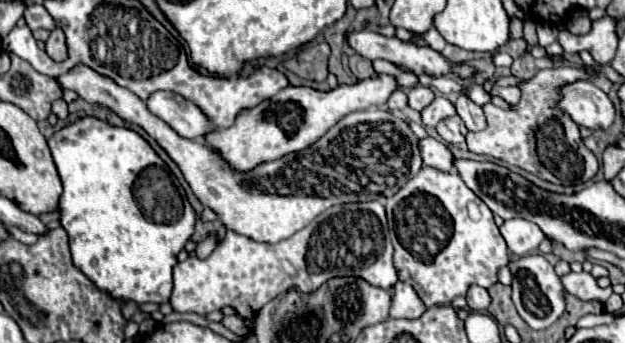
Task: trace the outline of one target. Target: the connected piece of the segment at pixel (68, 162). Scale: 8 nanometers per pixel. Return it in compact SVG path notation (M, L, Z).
M84 117L84 119L78 119L76 123L56 131L50 139L48 139L48 147L52 151L52 157L54 157L54 163L58 167L58 173L60 173L60 179L62 179L62 185L64 185L64 193L60 197L60 203L58 203L58 211L60 211L60 225L68 231L68 239L70 239L70 251L72 251L72 259L76 263L76 267L80 271L84 271L84 275L104 293L108 293L110 297L122 301L122 299L130 299L134 303L158 303L158 301L168 301L168 297L171 296L173 288L172 271L174 265L178 263L176 255L184 249L186 241L194 235L194 225L196 225L196 213L190 205L190 201L186 199L184 193L180 193L182 189L178 187L176 179L170 175L170 171L166 169L166 163L162 163L162 159L154 153L154 149L148 145L146 139L142 139L138 133L126 129L126 127L112 127L100 119L94 119L94 117Z

